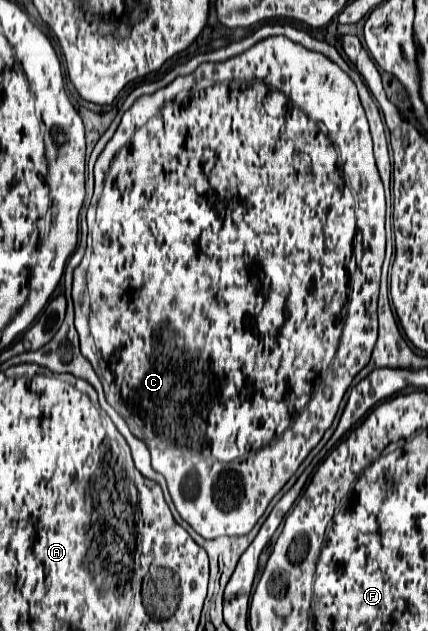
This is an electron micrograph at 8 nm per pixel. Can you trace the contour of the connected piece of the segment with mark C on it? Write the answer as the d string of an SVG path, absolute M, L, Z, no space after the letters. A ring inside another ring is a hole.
M285 36L265 38L265 40L257 42L255 46L251 46L247 52L243 52L243 54L231 58L231 60L217 62L217 64L211 64L211 62L201 64L189 76L179 76L169 86L165 86L155 93L149 94L149 96L140 97L124 113L119 128L115 130L113 138L109 140L109 144L106 144L94 165L94 193L87 210L86 220L89 232L87 246L79 267L74 270L72 283L75 328L77 328L79 340L81 340L81 354L99 372L99 378L101 378L103 388L105 388L107 402L123 416L123 420L127 422L133 436L137 436L139 440L143 440L147 444L147 448L151 452L151 466L153 466L155 472L161 472L165 476L169 494L171 494L173 504L175 504L177 512L181 514L181 518L205 540L215 540L219 536L243 536L243 534L251 532L251 528L257 524L261 514L267 510L271 498L287 484L287 480L297 472L299 464L319 444L325 430L333 424L333 420L337 416L337 410L339 410L339 404L341 404L347 388L351 386L353 378L367 366L367 362L371 358L371 352L373 352L373 346L377 342L377 304L386 249L385 192L377 166L375 166L369 124L367 124L365 110L359 102L355 82L335 62L331 62L323 54L301 48L299 44L291 42ZM165 350L175 350L175 356L173 354L167 356ZM325 388L329 388L329 392L331 392L329 398L325 398L325 394L323 394Z

